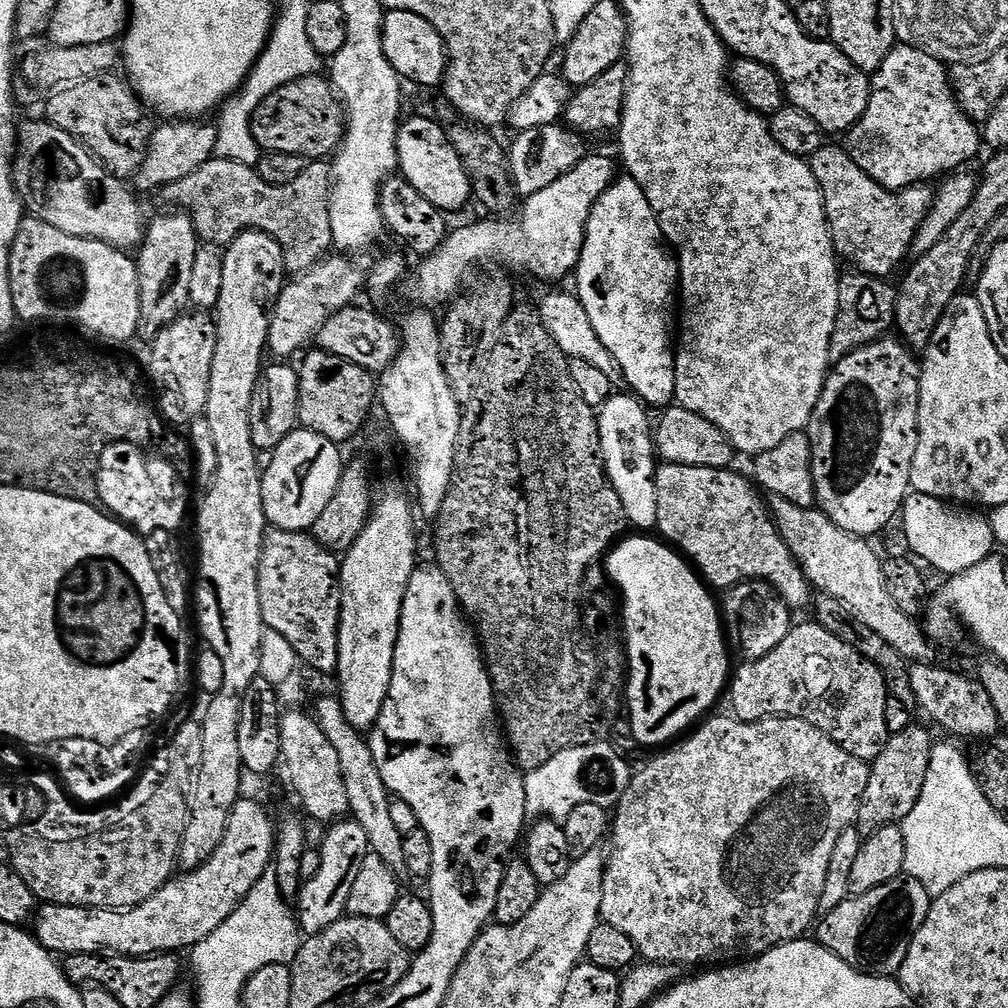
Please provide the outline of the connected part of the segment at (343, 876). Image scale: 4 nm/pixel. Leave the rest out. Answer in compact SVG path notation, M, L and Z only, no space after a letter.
M341 818L331 825L332 828L324 836L324 845L318 848L320 865L314 878L303 881L298 897L298 919L301 933L313 936L334 922L345 919L348 911L350 889L358 879L358 870L362 870L362 862L370 854L366 830L355 818Z

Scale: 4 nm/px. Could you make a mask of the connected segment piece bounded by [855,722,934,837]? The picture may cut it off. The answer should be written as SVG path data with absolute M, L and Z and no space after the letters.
M916 722L906 730L889 735L882 754L878 754L878 758L870 764L868 785L862 794L860 815L855 823L861 836L874 834L882 826L900 824L908 817L910 810L914 810L926 782L933 743L934 737L926 729L919 728L919 723Z

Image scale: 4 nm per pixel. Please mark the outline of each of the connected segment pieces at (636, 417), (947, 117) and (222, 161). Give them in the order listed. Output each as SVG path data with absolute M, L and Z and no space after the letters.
M613 394L599 409L600 449L604 455L604 470L614 486L618 498L622 498L624 518L633 529L650 530L658 522L658 494L656 493L656 469L658 453L654 447L654 428L648 425L645 405L635 395Z
M897 46L882 62L877 72L871 73L868 105L862 118L847 133L846 151L856 165L874 182L892 192L901 188L915 188L932 182L935 176L955 173L967 160L972 160L982 149L982 132L960 109L950 83L950 72L935 60L931 51L915 46Z
M213 158L205 162L194 174L182 178L178 184L167 185L169 192L176 200L181 200L183 207L189 210L196 223L196 234L201 241L219 246L231 244L234 237L242 232L255 230L267 232L282 246L284 251L284 263L287 271L292 274L307 272L313 264L325 259L333 247L332 231L330 230L330 206L328 199L332 193L332 169L327 163L312 162L294 182L286 186L274 186L268 184L256 173L255 167L239 164L236 160L227 158Z

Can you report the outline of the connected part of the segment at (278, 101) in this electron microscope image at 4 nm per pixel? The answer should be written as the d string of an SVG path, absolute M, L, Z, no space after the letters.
M323 75L303 76L284 84L278 90L274 90L258 106L258 110L252 115L252 137L256 139L257 149L264 152L281 152L282 154L298 154L305 158L328 158L340 147L340 141L344 139L346 127L346 113L327 79Z

